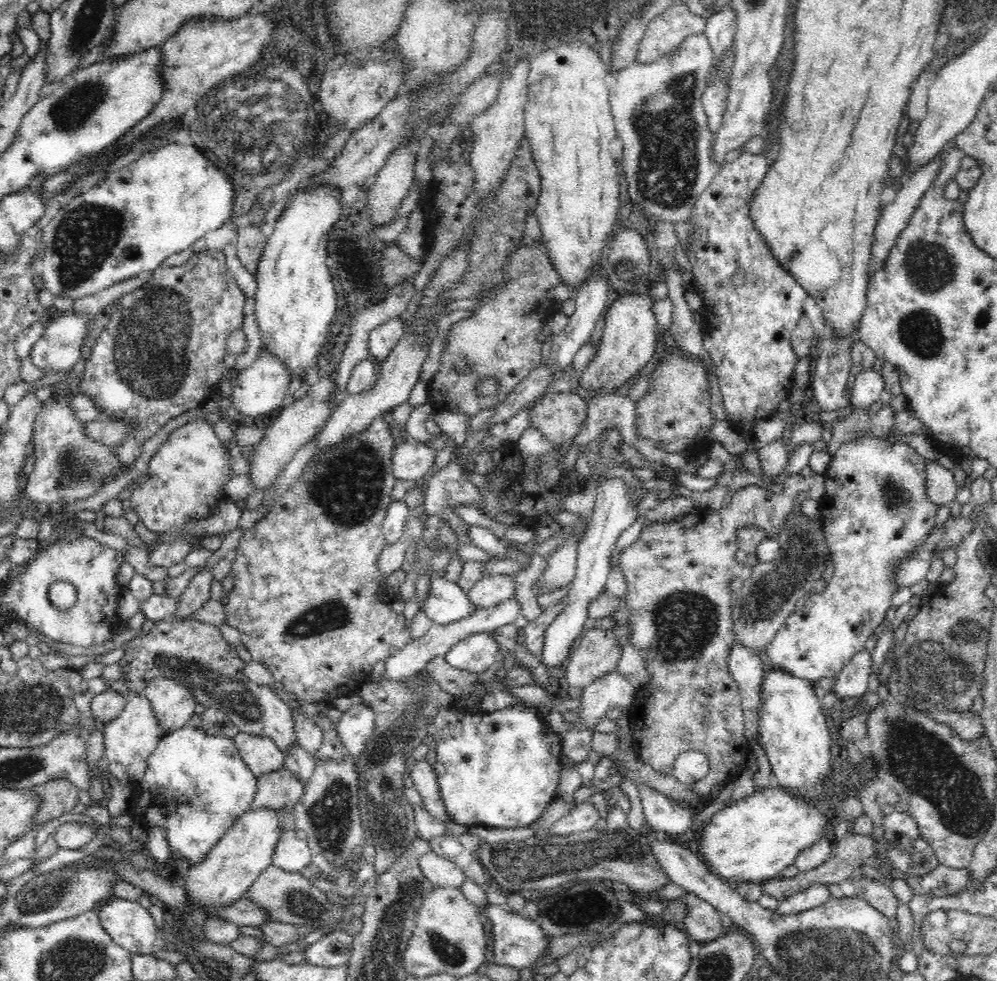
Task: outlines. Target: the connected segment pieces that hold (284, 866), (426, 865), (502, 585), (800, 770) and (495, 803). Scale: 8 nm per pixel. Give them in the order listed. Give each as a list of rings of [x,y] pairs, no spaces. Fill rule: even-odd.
[[[282,831],[272,856],[272,865],[286,872],[299,873],[312,862],[313,853],[308,843],[296,836],[294,831]]]
[[[434,851],[421,856],[419,864],[422,873],[435,887],[460,888],[464,884],[465,873],[454,862],[438,856]]]
[[[486,575],[468,592],[474,609],[486,609],[516,598],[514,576]]]
[[[779,668],[765,672],[760,690],[758,742],[766,751],[773,784],[789,790],[805,802],[816,802],[824,792],[824,780],[831,772],[830,728],[821,701],[815,695],[814,681],[796,678]]]
[[[518,703],[511,707],[503,708],[504,710],[496,710],[492,713],[482,713],[481,711],[472,711],[472,709],[462,707],[456,709],[453,705],[448,707],[440,707],[436,718],[432,722],[428,722],[428,733],[434,735],[436,741],[436,761],[433,764],[436,778],[439,786],[439,794],[446,806],[449,820],[461,825],[486,825],[496,828],[528,828],[530,824],[534,824],[552,802],[556,801],[558,796],[558,786],[560,786],[560,769],[561,760],[559,753],[559,742],[561,734],[554,730],[546,722],[545,718],[539,716],[537,711],[530,703]]]

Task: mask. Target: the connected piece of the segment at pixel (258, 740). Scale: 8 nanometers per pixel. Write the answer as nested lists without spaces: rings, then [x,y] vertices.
[[[239,732],[234,739],[243,763],[256,778],[284,767],[285,754],[270,738]]]

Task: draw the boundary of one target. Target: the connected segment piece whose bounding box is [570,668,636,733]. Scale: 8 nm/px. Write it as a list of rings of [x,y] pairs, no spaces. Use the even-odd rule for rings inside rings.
[[[617,668],[599,676],[583,688],[581,705],[578,707],[580,721],[570,724],[570,730],[588,728],[594,733],[606,712],[618,707],[626,711],[634,704],[635,692],[634,685]]]

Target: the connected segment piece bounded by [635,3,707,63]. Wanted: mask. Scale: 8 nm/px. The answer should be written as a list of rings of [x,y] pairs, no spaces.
[[[686,3],[673,4],[654,16],[646,28],[638,46],[638,63],[649,63],[666,56],[691,34],[705,32],[707,20],[690,11]]]

